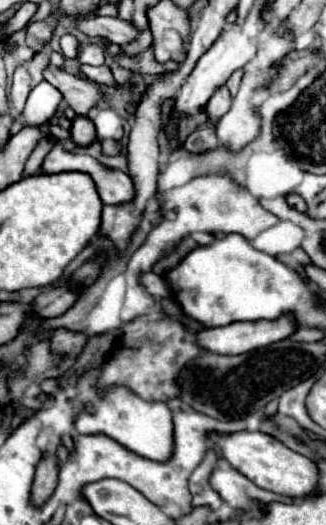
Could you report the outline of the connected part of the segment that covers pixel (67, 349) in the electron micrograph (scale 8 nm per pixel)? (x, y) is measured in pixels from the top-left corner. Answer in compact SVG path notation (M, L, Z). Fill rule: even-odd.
M56 330L52 336L52 350L60 352L64 356L78 356L84 344L86 344L86 336L76 334L76 332Z

